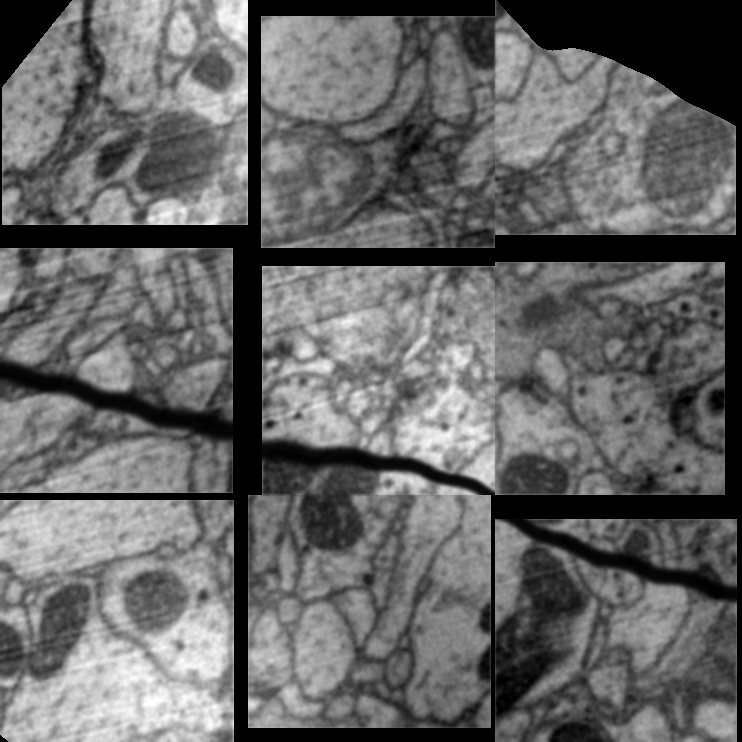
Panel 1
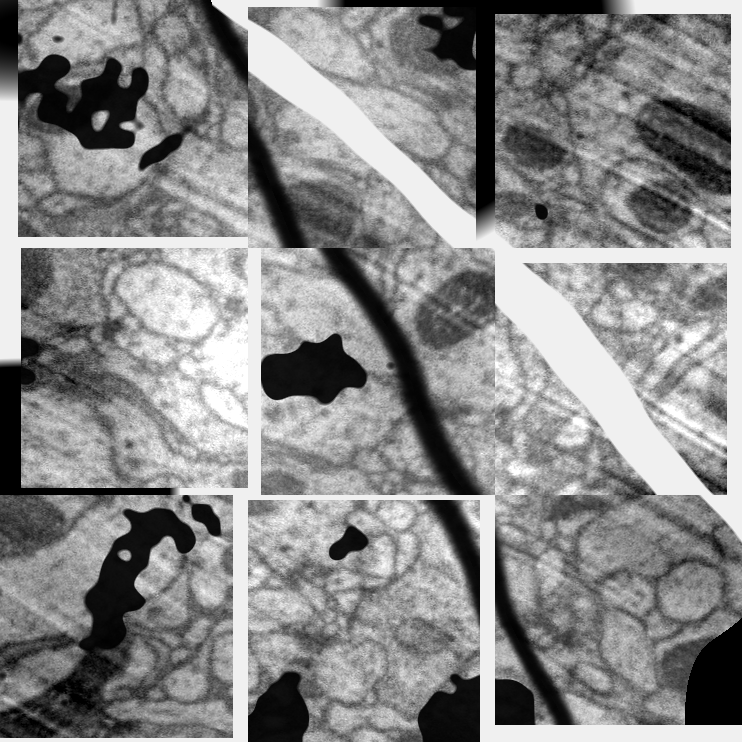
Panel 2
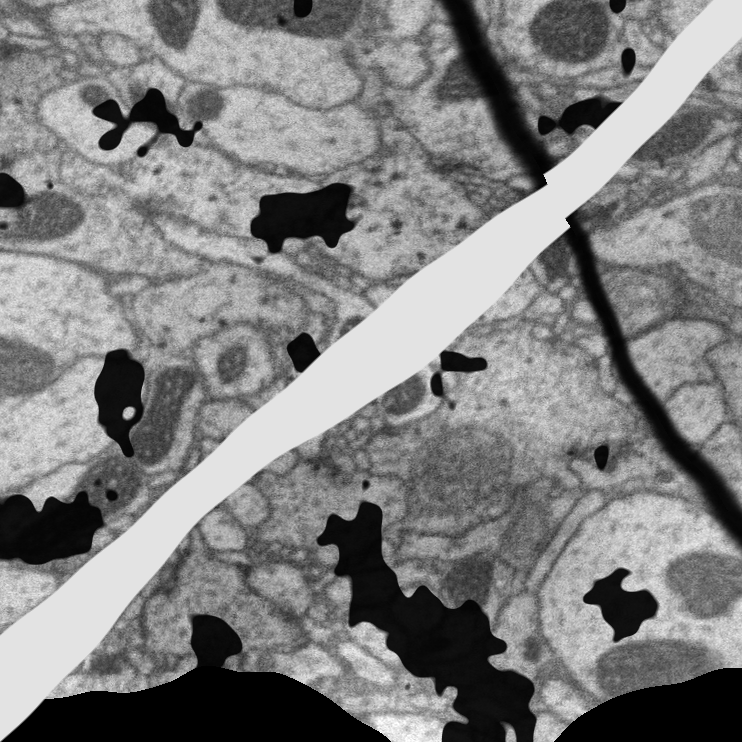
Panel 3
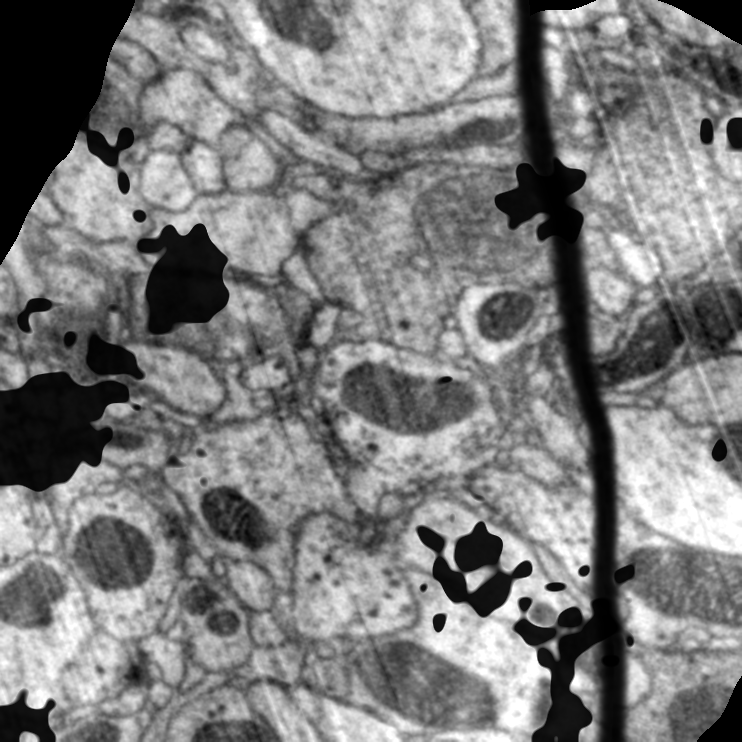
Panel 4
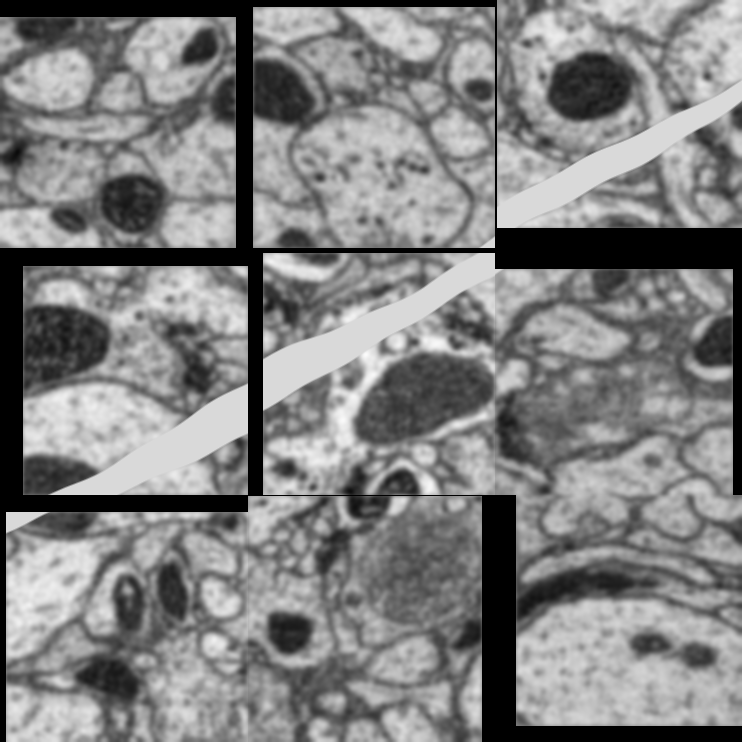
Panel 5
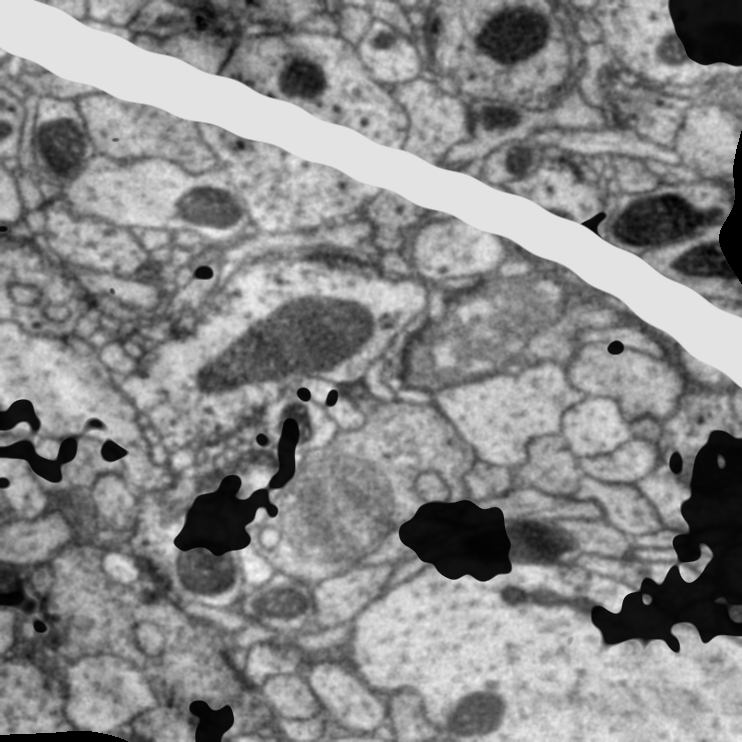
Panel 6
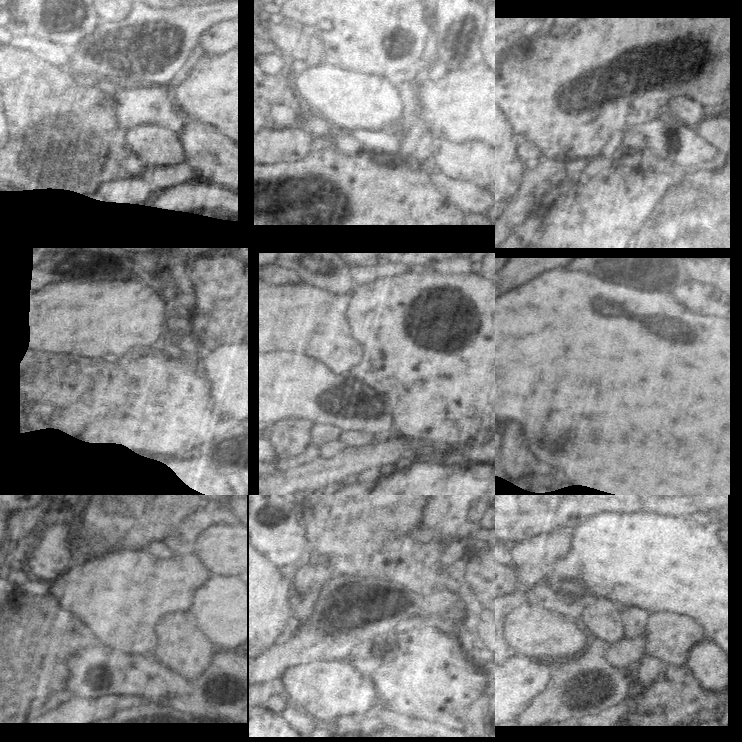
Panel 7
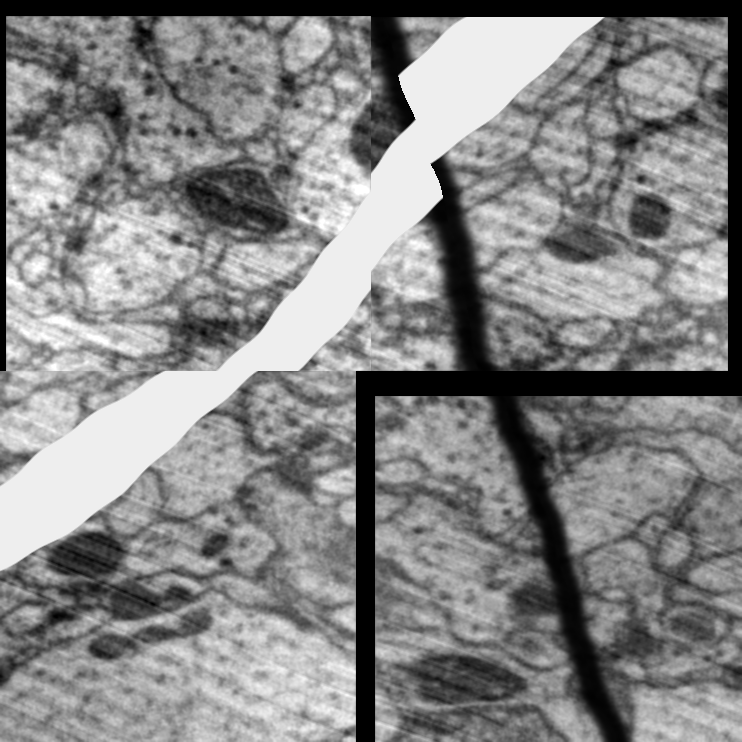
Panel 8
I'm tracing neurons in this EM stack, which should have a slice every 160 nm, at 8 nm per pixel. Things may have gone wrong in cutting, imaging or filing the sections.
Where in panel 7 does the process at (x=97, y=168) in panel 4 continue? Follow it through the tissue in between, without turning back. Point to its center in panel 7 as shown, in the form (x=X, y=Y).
(x=227, y=548)

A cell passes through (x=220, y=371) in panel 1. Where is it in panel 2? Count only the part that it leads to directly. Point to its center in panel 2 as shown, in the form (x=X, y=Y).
(x=263, y=611)

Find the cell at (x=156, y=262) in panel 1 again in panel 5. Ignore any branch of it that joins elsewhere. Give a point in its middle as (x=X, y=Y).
(x=407, y=724)

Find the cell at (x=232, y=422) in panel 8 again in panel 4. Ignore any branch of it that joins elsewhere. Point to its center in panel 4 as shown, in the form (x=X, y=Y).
(x=249, y=230)

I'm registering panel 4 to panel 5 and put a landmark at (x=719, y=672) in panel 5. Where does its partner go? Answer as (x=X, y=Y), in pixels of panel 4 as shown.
(x=273, y=0)

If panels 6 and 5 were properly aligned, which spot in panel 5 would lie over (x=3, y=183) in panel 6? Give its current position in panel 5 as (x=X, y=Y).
(x=68, y=230)

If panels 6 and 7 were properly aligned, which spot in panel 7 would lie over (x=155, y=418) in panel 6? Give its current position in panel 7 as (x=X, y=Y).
(x=519, y=141)

